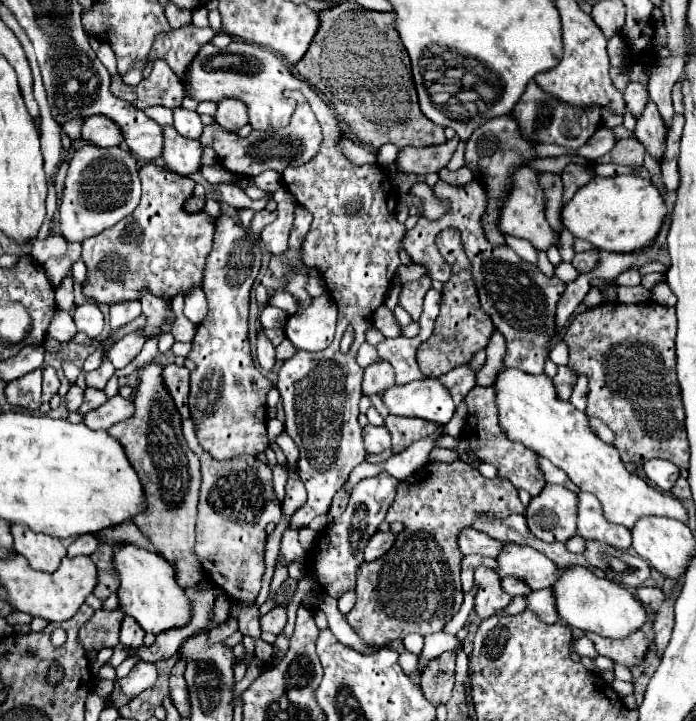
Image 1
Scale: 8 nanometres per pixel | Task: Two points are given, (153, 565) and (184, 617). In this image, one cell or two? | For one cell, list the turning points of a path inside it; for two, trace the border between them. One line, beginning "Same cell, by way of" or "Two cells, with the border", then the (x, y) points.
Same cell, by way of (168, 591)

